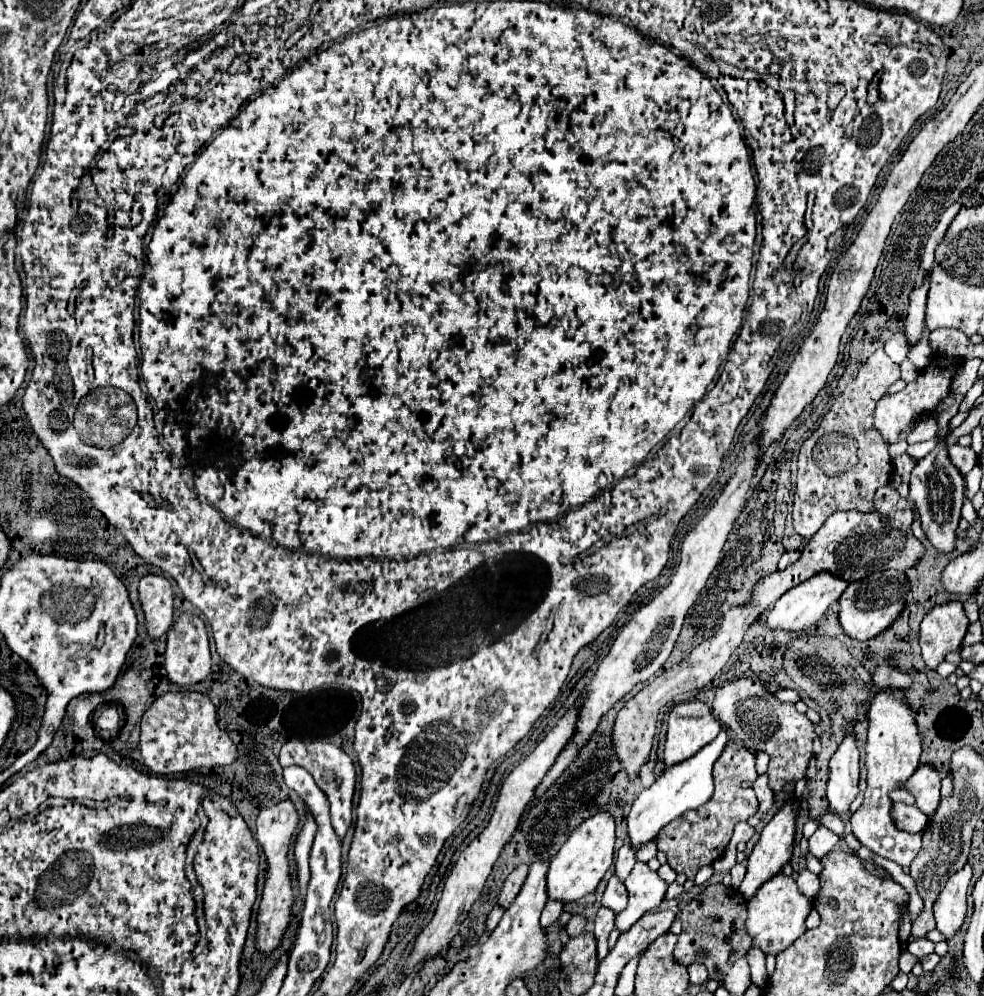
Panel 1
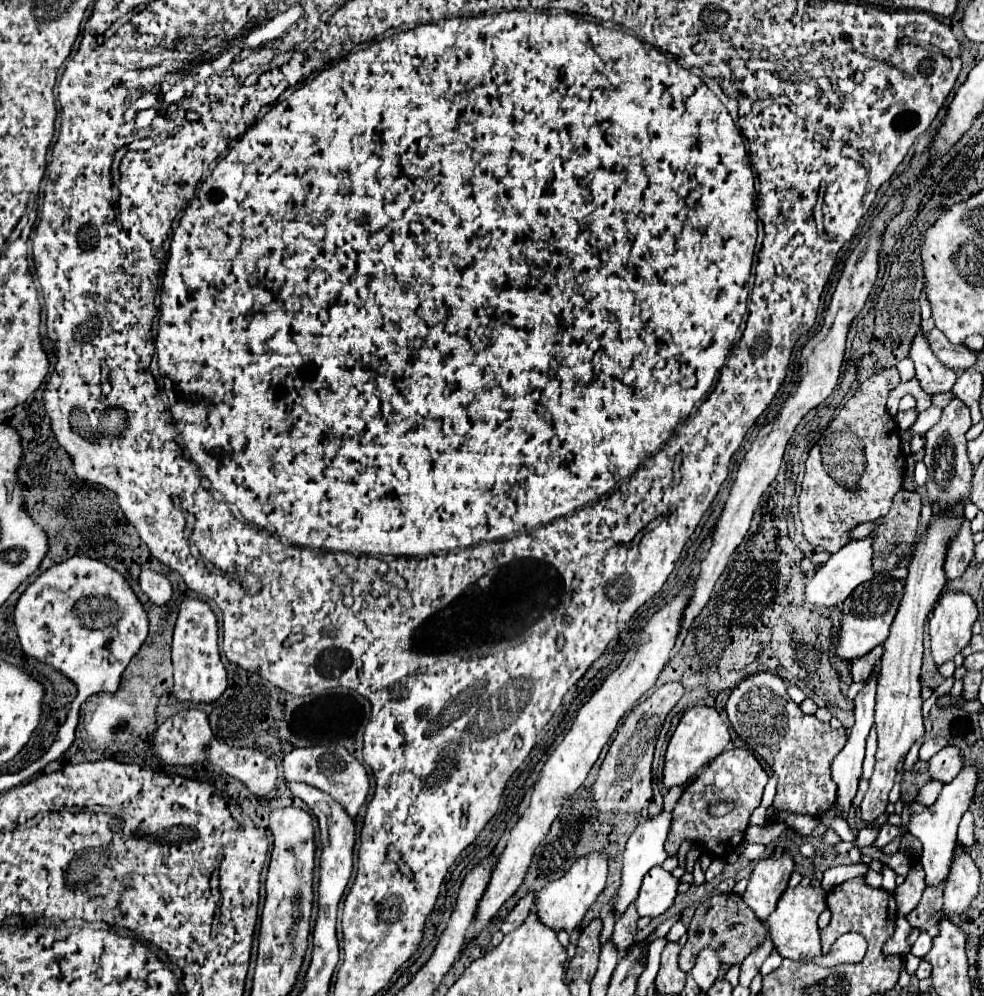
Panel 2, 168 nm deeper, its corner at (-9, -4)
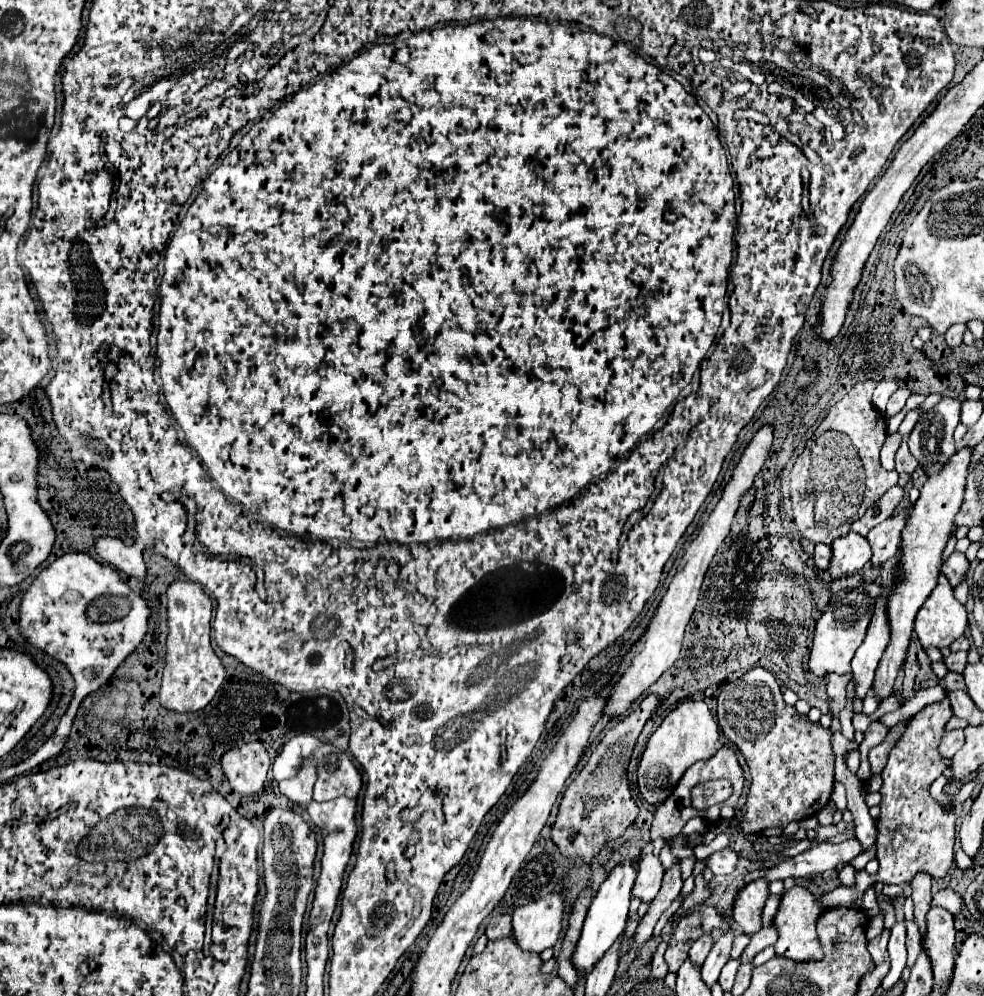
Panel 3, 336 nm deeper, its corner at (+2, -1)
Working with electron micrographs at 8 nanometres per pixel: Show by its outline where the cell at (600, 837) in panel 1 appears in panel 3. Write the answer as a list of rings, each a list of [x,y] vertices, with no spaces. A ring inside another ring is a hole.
[[[555,891],[543,899],[521,905],[513,911],[513,935],[525,951],[545,951],[553,947],[563,929],[565,891]]]

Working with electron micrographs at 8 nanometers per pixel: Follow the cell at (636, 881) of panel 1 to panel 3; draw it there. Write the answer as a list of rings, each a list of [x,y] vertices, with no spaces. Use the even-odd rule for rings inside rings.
[[[645,855],[639,861],[637,879],[633,885],[633,895],[641,899],[641,903],[651,903],[651,899],[659,893],[663,881],[663,867],[655,855]]]

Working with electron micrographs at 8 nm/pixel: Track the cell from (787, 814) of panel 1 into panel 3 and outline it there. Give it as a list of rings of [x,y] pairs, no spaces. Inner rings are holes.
[[[755,879],[747,883],[735,897],[733,903],[733,921],[743,929],[743,933],[753,935],[761,929],[761,911],[769,897],[769,883]]]

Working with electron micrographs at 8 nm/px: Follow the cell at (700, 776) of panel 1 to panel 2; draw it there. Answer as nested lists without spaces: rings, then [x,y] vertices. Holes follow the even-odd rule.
[[[660,812],[658,818],[654,818],[654,820],[640,818],[638,828],[626,842],[626,850],[624,850],[624,858],[622,858],[622,884],[610,902],[616,916],[622,916],[622,910],[626,910],[638,898],[638,890],[640,890],[640,884],[642,884],[642,878],[646,876],[646,872],[650,868],[662,864],[668,858],[664,852],[664,842],[666,842],[668,830],[670,830],[670,822],[672,822],[672,814],[668,814],[668,812]]]

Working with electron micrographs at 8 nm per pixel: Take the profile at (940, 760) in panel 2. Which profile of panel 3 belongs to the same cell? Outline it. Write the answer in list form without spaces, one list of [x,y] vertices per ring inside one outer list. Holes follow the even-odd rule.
[[[949,731],[949,733],[945,733],[943,739],[941,739],[939,753],[941,753],[943,757],[951,759],[951,757],[961,749],[963,743],[965,743],[965,739],[963,739],[963,731]]]

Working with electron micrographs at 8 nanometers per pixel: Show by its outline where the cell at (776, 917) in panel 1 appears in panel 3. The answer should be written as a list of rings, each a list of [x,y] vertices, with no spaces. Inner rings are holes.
[[[795,885],[789,891],[785,891],[781,895],[779,911],[775,915],[775,929],[779,933],[779,939],[775,943],[775,953],[779,957],[793,959],[793,961],[819,961],[823,957],[823,951],[815,933],[815,921],[823,913],[823,909],[825,907],[819,905],[817,899],[805,887]]]

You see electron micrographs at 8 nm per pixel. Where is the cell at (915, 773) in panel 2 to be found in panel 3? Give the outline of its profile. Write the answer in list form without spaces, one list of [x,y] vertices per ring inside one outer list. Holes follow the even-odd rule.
[[[943,699],[939,703],[927,705],[921,713],[917,713],[911,721],[911,725],[907,727],[907,731],[903,733],[903,737],[899,739],[899,743],[895,745],[895,749],[889,753],[889,761],[881,773],[883,777],[883,787],[881,787],[881,819],[879,819],[879,835],[877,835],[877,859],[879,859],[879,873],[877,875],[869,876],[869,874],[862,874],[862,870],[855,875],[855,887],[837,887],[829,893],[825,893],[819,903],[825,907],[835,907],[835,905],[843,905],[843,907],[862,907],[862,898],[864,892],[869,885],[875,885],[877,881],[881,883],[891,883],[891,885],[901,885],[901,883],[910,883],[915,873],[919,871],[927,871],[931,873],[935,879],[943,879],[947,875],[947,871],[953,865],[953,845],[955,845],[955,813],[945,811],[943,805],[935,803],[929,797],[929,787],[931,783],[943,773],[945,767],[951,765],[949,759],[943,759],[937,751],[941,735],[943,735],[943,727],[945,723],[951,719],[953,709],[949,699]]]

